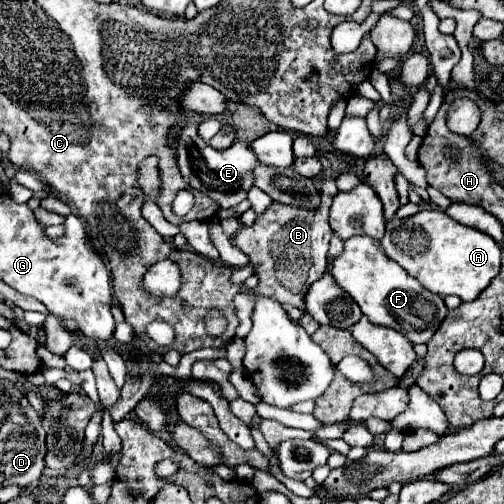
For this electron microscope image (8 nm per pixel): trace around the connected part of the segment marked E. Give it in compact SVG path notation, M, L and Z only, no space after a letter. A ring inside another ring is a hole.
M188 120L178 140L178 164L182 178L188 182L188 186L208 194L214 202L220 204L220 208L232 208L246 200L248 190L254 186L252 170L256 168L258 158L252 152L250 144L244 140L236 140L226 150L214 150L198 136L198 124Z

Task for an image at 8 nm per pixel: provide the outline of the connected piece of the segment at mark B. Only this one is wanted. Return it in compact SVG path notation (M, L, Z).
M326 172L326 178L322 182L322 204L318 212L306 212L298 208L290 208L284 204L272 204L262 216L256 218L256 222L250 228L242 228L234 242L236 246L248 254L250 262L256 266L256 274L260 276L258 288L254 288L248 296L236 296L236 314L240 320L240 326L236 330L236 336L244 338L248 334L250 316L254 310L254 296L268 296L280 304L292 304L300 310L304 310L304 296L312 282L322 278L326 266L328 266L328 244L332 238L332 228L328 226L328 210L332 204L332 198L338 194L336 178L332 172Z

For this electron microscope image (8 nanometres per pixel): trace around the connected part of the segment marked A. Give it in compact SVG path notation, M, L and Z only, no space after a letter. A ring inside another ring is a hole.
M420 210L406 220L390 220L380 244L390 260L398 262L408 274L414 274L424 288L442 298L456 294L464 302L474 300L500 272L500 244L484 232L452 220L442 210Z

